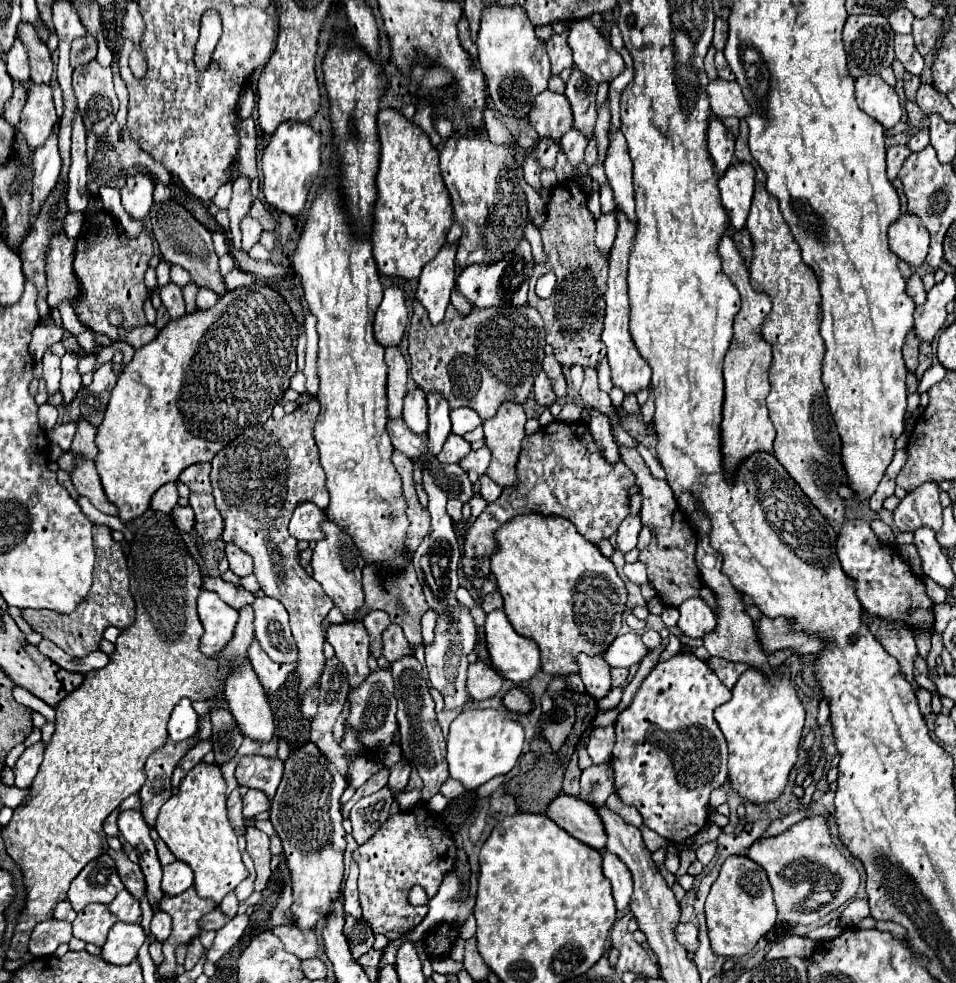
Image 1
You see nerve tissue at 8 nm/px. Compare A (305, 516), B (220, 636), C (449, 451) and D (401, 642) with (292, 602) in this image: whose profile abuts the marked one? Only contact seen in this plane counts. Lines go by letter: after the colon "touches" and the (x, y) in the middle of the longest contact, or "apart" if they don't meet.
A: touches (293, 513)
B: apart
C: apart
D: apart

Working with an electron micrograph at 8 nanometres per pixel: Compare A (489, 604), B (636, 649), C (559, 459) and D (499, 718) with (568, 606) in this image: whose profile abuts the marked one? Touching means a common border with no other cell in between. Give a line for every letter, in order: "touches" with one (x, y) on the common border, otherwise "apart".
A: touches (502, 598)
B: touches (611, 643)
C: touches (542, 515)
D: apart

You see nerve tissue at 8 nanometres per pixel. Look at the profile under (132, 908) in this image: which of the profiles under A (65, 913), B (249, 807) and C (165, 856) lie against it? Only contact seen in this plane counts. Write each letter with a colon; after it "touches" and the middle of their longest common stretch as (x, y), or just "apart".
A: apart
B: apart
C: apart

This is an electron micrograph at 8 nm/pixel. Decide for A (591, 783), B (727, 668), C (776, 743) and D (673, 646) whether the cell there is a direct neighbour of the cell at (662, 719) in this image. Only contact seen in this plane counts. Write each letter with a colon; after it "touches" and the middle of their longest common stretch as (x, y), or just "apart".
A: touches (612, 776)
B: touches (717, 676)
C: touches (723, 733)
D: touches (670, 658)

